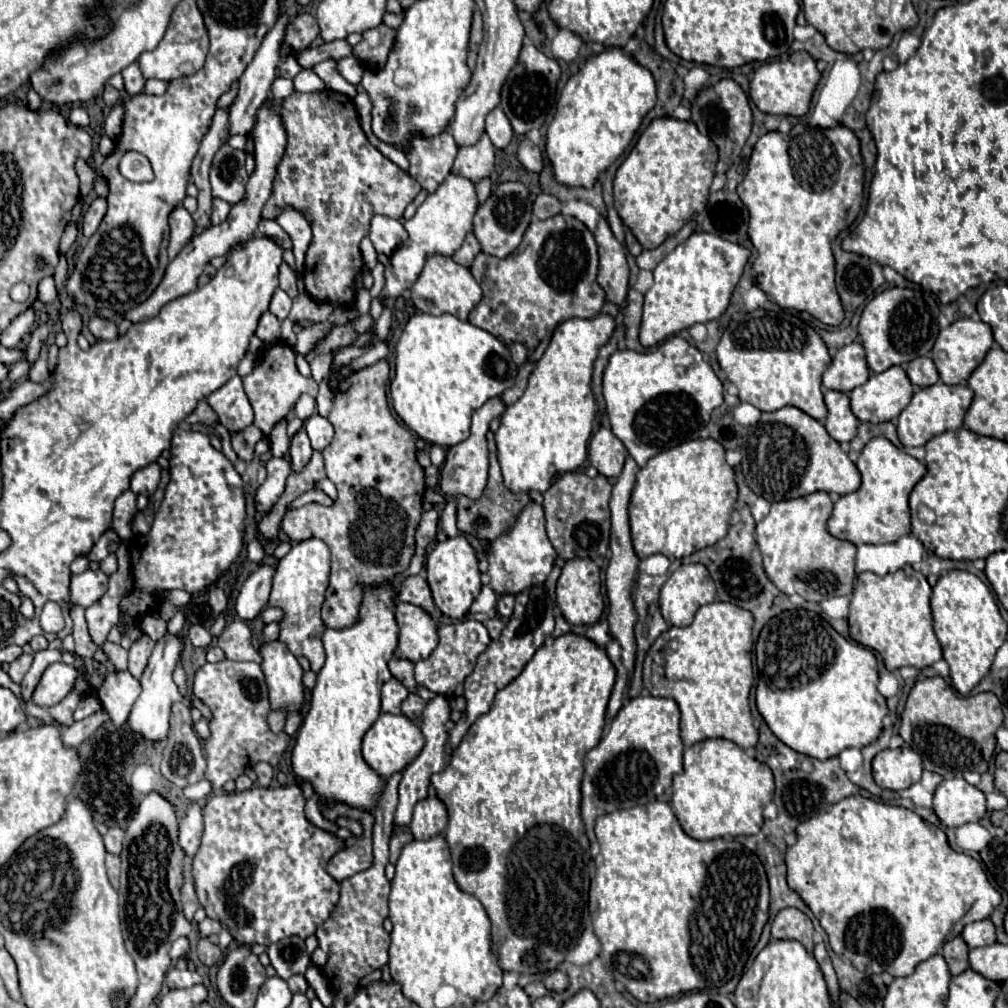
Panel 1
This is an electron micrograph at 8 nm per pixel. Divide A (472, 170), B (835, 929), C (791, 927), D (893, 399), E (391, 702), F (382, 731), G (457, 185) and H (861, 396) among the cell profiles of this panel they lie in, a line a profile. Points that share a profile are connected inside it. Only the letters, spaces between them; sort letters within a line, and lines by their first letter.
A
B
C
D H
E
F
G

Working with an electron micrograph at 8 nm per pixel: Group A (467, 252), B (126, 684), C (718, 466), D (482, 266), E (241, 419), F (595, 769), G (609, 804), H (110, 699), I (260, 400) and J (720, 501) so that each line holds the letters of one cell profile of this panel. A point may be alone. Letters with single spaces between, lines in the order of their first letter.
A
B H
C J
D
E
F G
I

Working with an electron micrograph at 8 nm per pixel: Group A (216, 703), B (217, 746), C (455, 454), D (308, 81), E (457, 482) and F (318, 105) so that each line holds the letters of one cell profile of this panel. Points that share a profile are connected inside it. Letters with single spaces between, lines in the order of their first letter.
A B
C E
D
F

